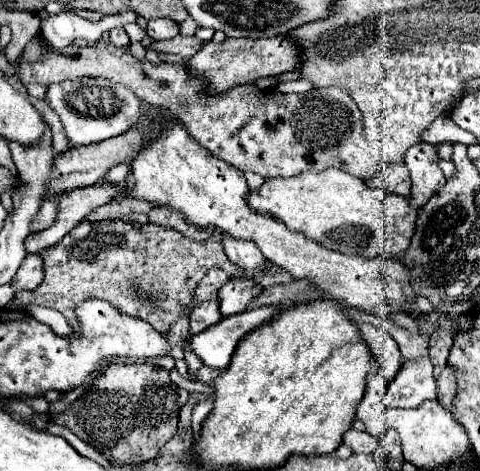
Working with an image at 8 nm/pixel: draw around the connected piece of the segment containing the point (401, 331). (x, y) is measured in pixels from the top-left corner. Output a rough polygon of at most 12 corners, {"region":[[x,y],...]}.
{"region":[[373,314],[403,356],[383,402],[417,408],[435,400],[427,340]]}

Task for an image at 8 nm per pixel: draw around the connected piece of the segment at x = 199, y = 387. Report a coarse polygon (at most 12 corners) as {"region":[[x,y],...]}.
{"region":[[176,368],[170,371],[170,378],[187,392],[211,394],[213,388],[205,384],[184,380]]}

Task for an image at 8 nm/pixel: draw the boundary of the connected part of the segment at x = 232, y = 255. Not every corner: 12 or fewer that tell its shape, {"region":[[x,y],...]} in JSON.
{"region":[[225,234],[229,260],[253,278],[263,270],[265,256],[253,242]]}

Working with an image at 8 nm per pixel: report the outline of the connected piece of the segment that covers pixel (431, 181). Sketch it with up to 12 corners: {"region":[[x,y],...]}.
{"region":[[419,142],[405,154],[411,202],[423,208],[447,182],[437,144]]}

